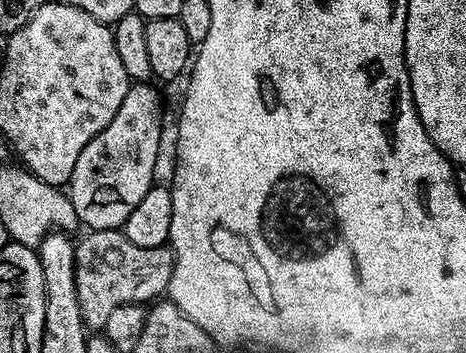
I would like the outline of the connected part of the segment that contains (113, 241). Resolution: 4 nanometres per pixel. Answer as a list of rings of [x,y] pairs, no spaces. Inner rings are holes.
[[[112,228],[90,230],[85,234],[82,241],[75,243],[74,265],[76,298],[80,298],[80,314],[87,329],[105,329],[112,310],[125,304],[145,305],[146,300],[153,301],[169,289],[174,269],[174,254],[169,247],[136,246],[136,242],[128,242],[125,231]]]

